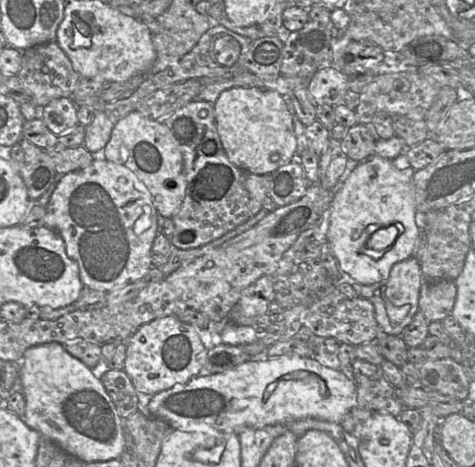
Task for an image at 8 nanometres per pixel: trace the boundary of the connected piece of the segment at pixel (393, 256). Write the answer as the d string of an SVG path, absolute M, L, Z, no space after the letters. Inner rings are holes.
M371 155L357 163L349 172L343 183L338 183L331 190L334 193L330 204L330 223L327 241L337 259L340 269L362 285L380 284L385 282L391 268L411 256L415 256L420 229L416 223L416 207L413 194L412 167L398 169L393 161Z

